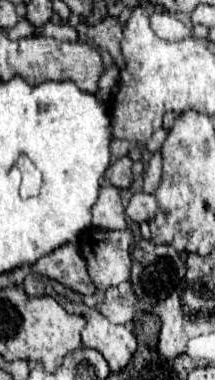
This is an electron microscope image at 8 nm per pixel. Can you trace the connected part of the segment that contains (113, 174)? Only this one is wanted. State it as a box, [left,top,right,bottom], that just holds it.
[104,156,132,188]

